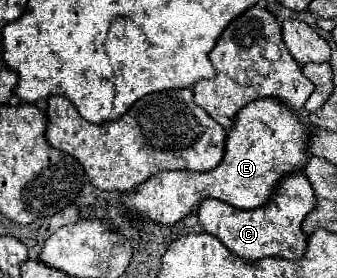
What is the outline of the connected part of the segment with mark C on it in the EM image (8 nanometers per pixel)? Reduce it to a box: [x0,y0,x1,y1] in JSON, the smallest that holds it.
[198,174,318,262]

